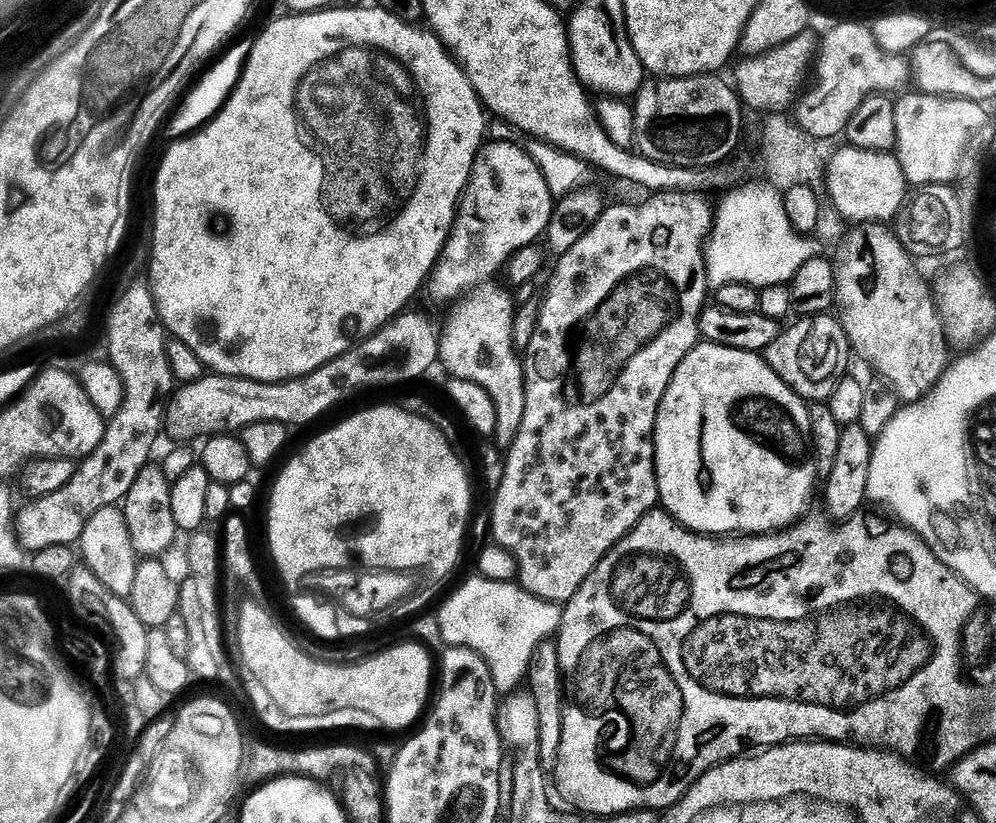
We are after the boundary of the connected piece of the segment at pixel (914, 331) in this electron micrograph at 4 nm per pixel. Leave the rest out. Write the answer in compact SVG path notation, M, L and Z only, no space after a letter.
M857 223L844 236L834 255L836 270L836 300L844 307L842 323L851 351L870 362L875 375L891 381L901 401L920 400L944 376L949 366L950 351L943 335L943 325L936 303L932 299L929 281L912 261L913 253L905 248L900 237L887 223Z

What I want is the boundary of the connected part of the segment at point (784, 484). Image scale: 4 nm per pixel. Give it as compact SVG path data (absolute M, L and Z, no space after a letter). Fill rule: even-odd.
M697 343L690 354L678 366L670 386L660 403L658 418L656 419L656 477L660 491L660 504L663 511L689 528L691 532L707 534L717 538L727 537L729 534L767 534L778 532L791 527L793 522L801 519L804 507L812 496L812 487L818 484L817 472L810 456L811 414L809 405L794 391L774 370L768 361L758 352L728 349L724 344Z

